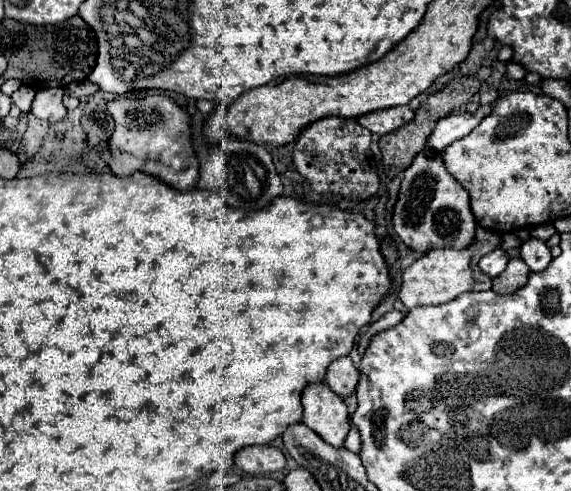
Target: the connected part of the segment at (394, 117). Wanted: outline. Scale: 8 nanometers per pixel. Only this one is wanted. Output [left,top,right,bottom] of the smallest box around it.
[357,105,413,135]

